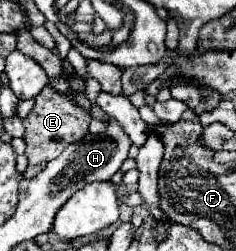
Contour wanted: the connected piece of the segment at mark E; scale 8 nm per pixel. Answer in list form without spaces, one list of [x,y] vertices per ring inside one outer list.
[[[44,87],[36,97],[36,105],[24,119],[24,127],[26,127],[26,133],[24,133],[26,153],[24,155],[28,157],[28,169],[24,171],[24,177],[36,177],[48,165],[48,161],[52,161],[54,157],[62,153],[66,145],[78,141],[78,137],[84,137],[88,133],[90,121],[92,117],[84,109],[76,107],[70,101],[70,97],[58,95],[50,87]]]

